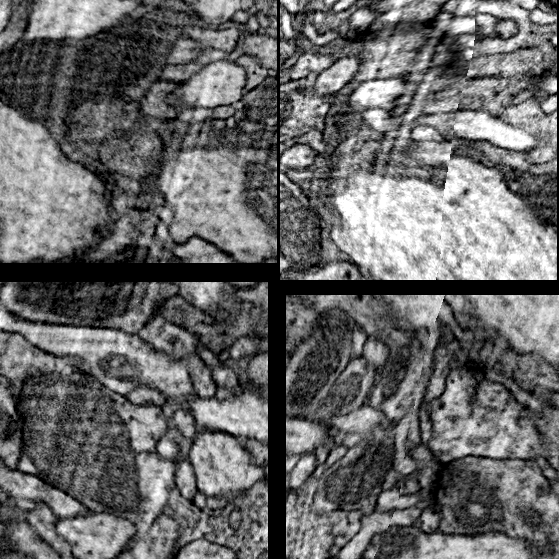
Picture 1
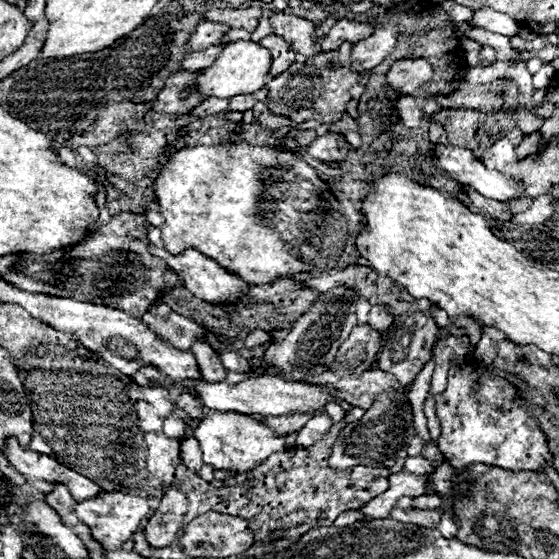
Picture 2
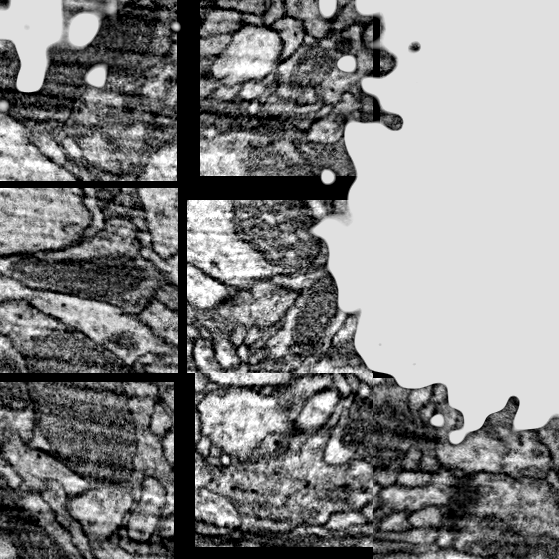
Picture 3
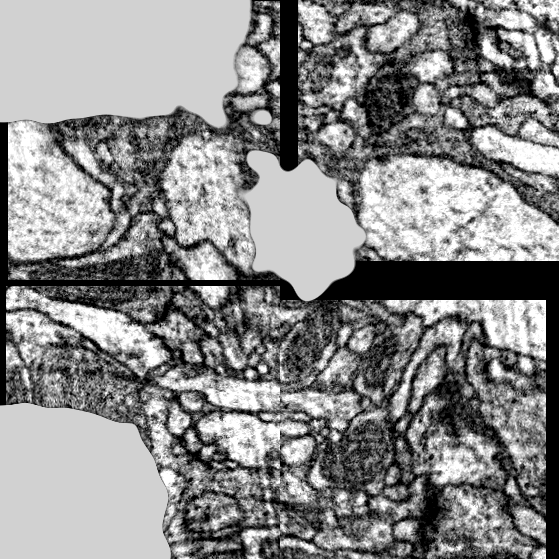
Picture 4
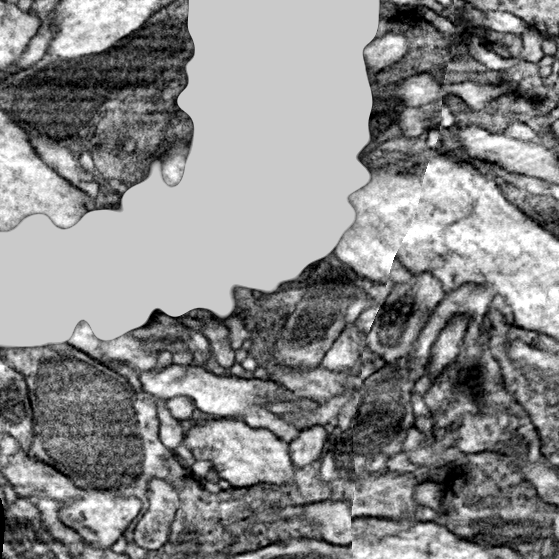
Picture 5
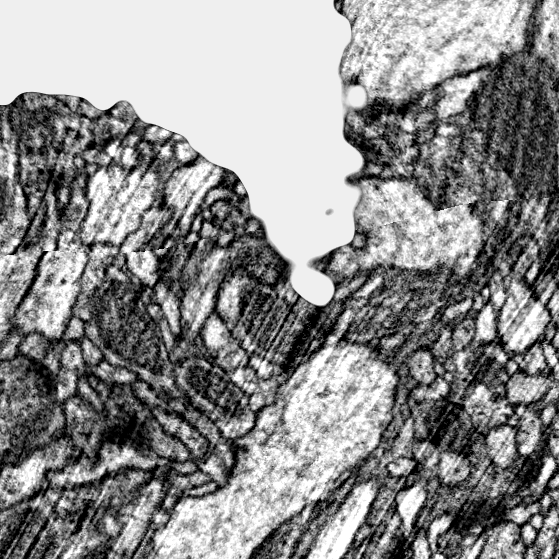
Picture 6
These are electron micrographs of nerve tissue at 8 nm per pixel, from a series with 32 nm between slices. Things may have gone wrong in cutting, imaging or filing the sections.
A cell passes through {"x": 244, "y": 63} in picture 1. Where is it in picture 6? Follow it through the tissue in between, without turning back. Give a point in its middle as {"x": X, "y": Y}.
{"x": 532, "y": 362}

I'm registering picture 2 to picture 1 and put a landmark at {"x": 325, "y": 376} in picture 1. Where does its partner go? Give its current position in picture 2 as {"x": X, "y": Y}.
{"x": 327, "y": 345}

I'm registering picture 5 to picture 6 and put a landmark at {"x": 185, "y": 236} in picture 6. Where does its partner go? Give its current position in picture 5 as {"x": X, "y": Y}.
{"x": 260, "y": 380}

